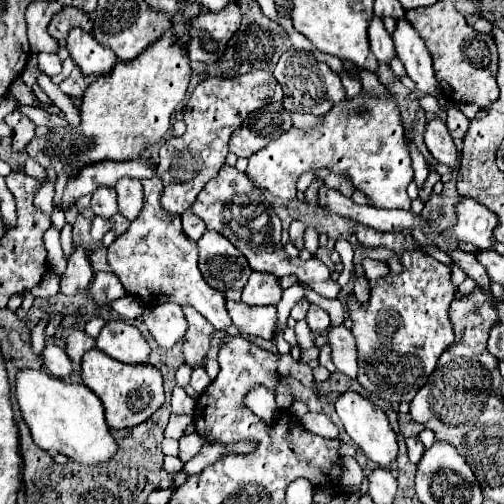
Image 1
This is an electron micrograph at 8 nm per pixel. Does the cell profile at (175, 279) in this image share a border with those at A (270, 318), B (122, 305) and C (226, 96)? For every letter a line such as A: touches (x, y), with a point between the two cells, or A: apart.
A: touches (228, 312)
B: touches (137, 298)
C: touches (161, 197)

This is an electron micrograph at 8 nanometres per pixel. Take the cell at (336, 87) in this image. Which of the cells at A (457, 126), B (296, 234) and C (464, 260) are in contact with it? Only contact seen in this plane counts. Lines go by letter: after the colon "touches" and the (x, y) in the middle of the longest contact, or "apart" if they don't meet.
A: apart
B: apart
C: apart

